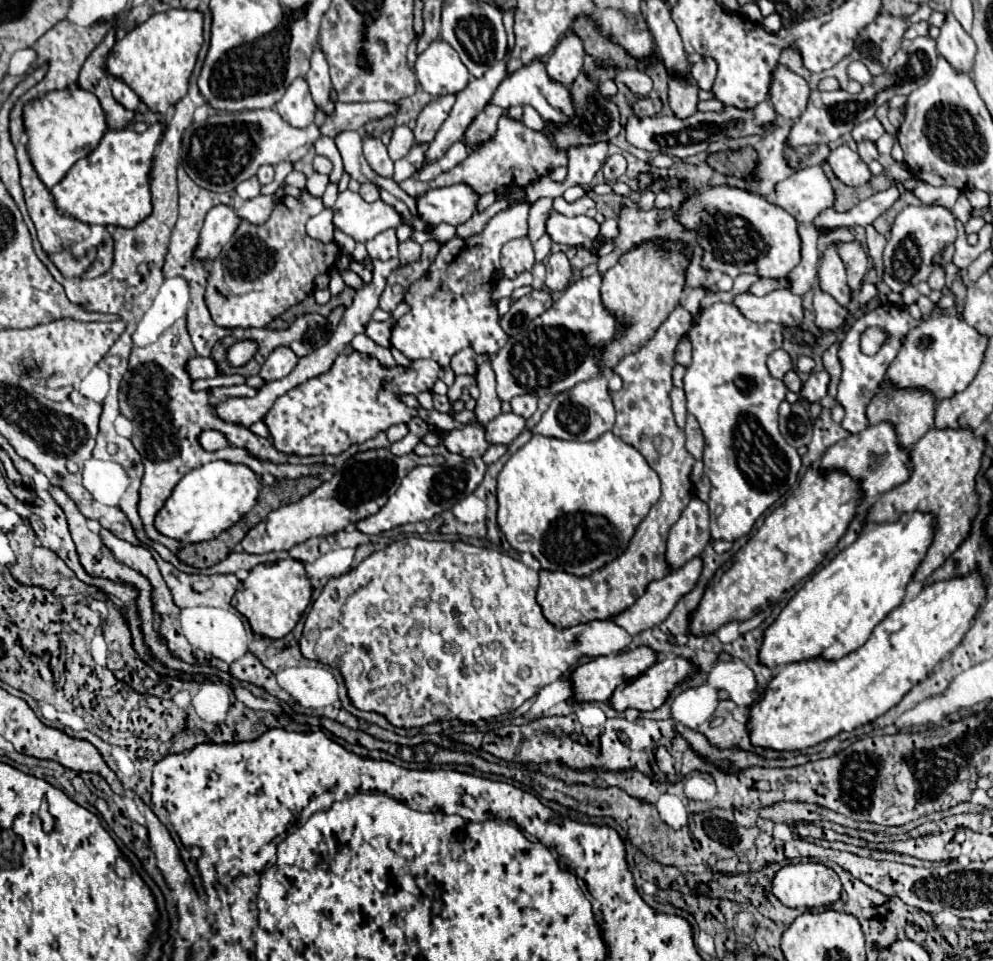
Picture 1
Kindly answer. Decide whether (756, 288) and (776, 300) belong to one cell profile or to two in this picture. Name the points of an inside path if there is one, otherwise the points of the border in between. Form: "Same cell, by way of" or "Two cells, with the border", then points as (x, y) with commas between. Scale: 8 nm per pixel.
Two cells, with the border (749, 290), (751, 293), (753, 293), (753, 295), (763, 296), (771, 293), (771, 291), (789, 289)

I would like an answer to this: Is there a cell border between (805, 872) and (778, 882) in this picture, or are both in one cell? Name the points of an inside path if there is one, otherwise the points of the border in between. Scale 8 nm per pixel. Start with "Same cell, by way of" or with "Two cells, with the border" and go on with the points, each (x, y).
Same cell, by way of (791, 875)

